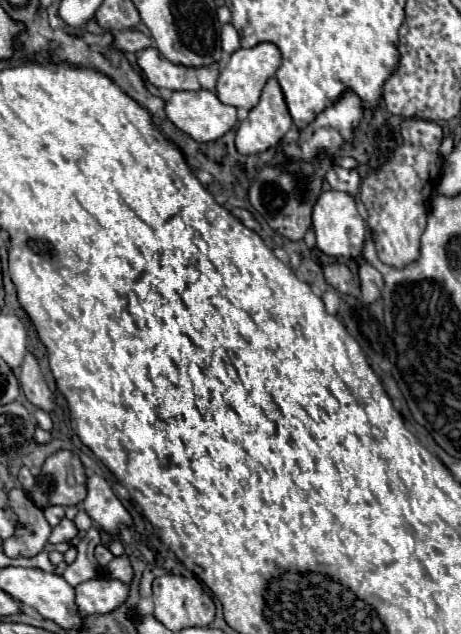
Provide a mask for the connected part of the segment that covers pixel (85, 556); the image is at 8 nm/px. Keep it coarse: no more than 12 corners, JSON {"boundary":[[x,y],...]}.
{"boundary":[[91,527],[77,545],[77,559],[63,579],[69,585],[95,579],[103,573],[93,549],[101,543]]}

